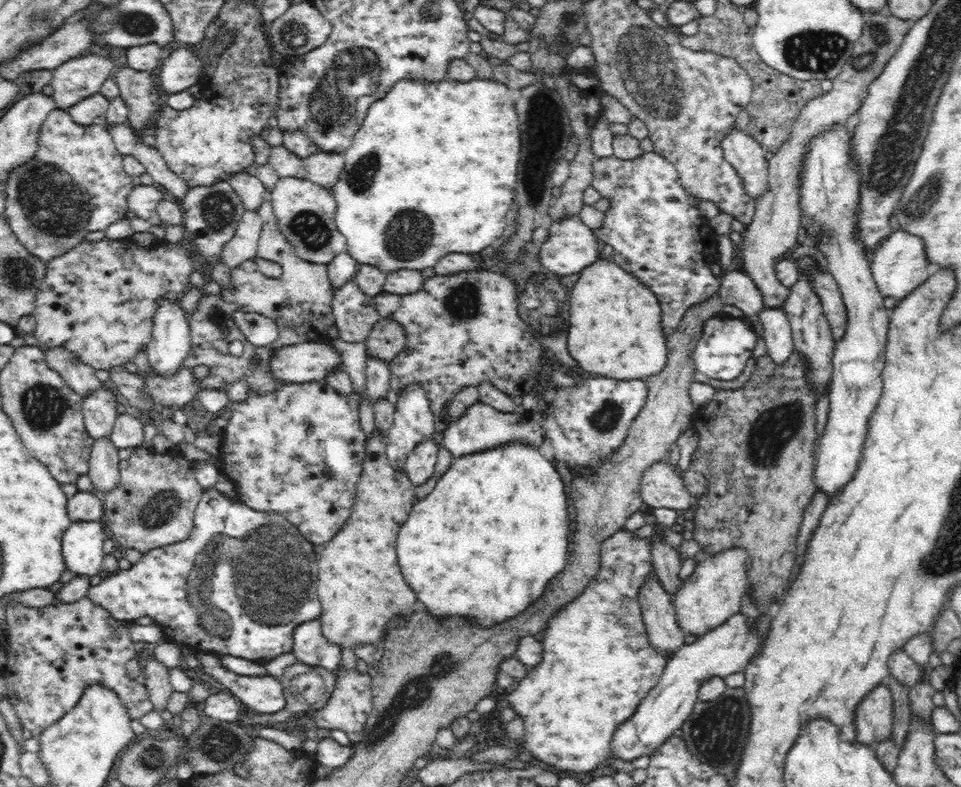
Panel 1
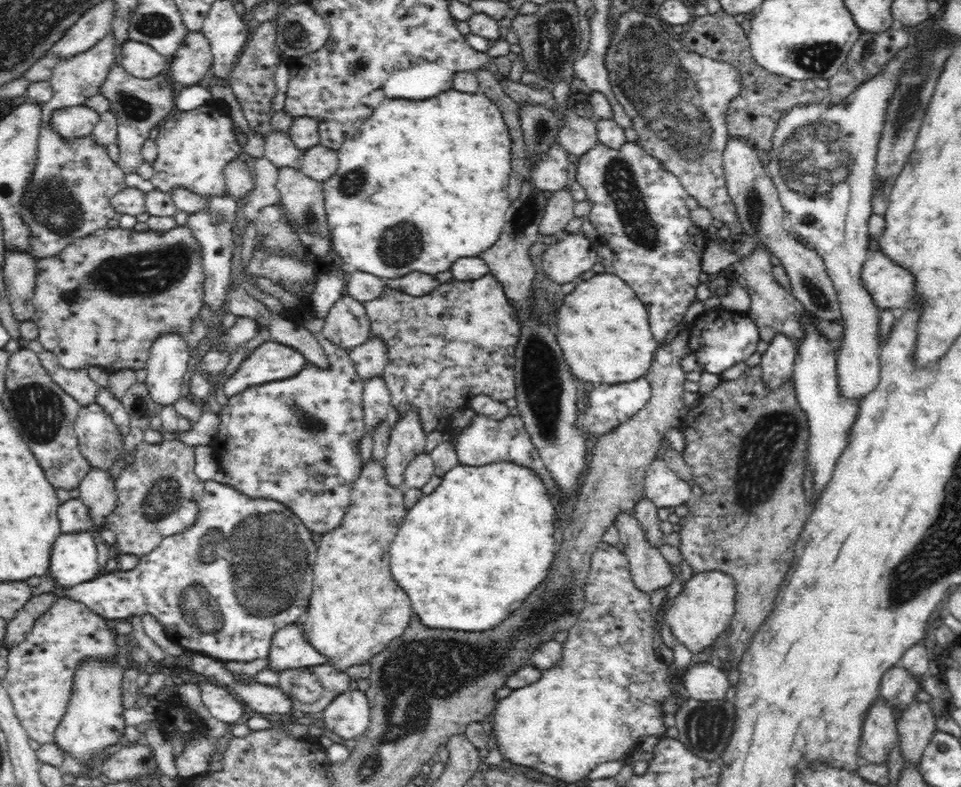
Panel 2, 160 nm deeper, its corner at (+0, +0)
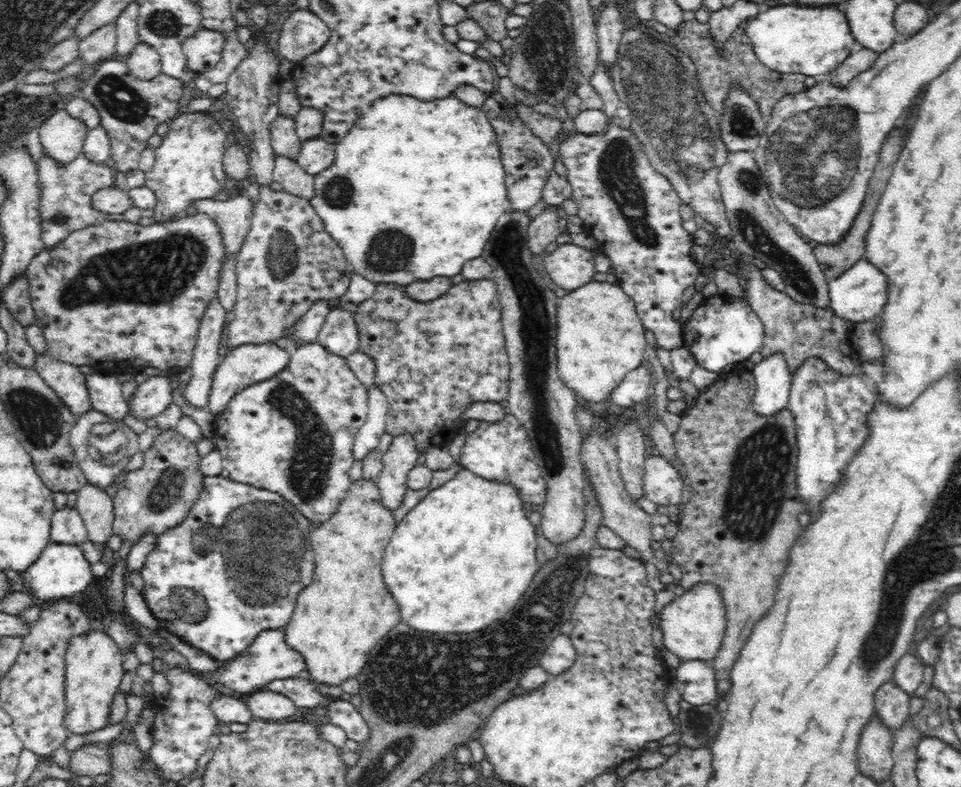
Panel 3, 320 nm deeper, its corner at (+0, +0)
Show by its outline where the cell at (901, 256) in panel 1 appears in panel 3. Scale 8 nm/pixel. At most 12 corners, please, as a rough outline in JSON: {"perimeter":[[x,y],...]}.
{"perimeter":[[866,259],[829,283],[830,309],[851,323],[886,306],[886,278]]}

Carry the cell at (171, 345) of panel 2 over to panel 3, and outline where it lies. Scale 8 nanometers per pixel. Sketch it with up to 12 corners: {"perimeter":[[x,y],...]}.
{"perimeter":[[167,370],[142,382],[129,414],[151,423],[172,403]]}

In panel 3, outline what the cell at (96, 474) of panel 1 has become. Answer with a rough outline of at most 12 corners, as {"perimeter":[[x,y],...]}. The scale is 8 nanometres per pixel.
{"perimeter":[[88,482],[75,509],[98,547],[113,535],[113,500]]}

